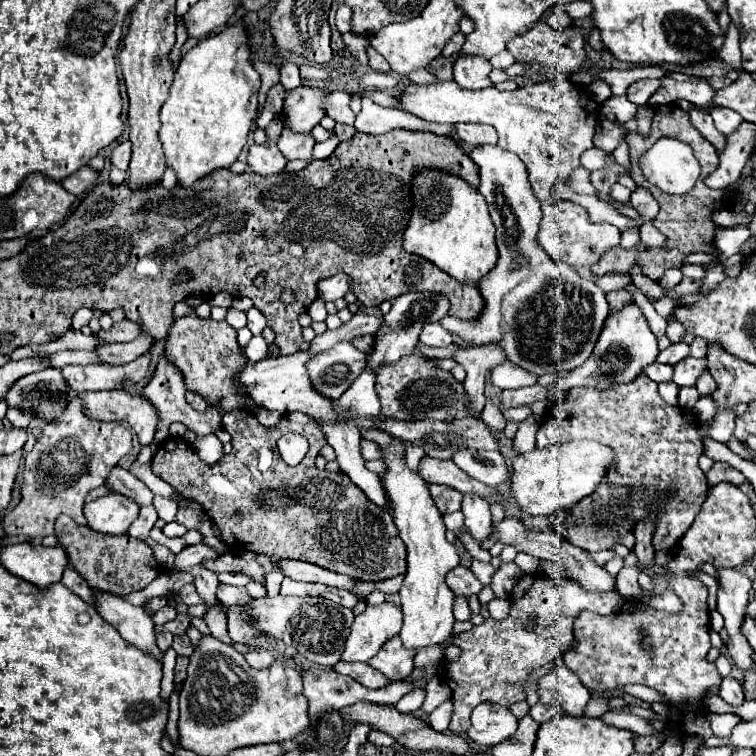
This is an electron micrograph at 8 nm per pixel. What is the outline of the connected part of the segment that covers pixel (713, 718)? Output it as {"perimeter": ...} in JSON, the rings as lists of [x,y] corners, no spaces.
{"perimeter":[[[701,707],[701,711],[707,715],[709,723],[711,723],[711,729],[717,737],[729,737],[733,727],[739,723],[739,717],[733,715],[733,713],[727,713],[727,715],[717,715],[717,713],[711,713],[707,711],[705,707]]]}

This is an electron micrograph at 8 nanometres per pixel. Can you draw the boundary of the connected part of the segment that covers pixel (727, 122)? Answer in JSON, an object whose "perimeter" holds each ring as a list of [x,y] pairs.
{"perimeter":[[[725,107],[711,109],[711,117],[713,117],[713,121],[715,121],[715,127],[717,127],[721,133],[725,133],[725,135],[729,135],[731,131],[735,131],[735,129],[743,123],[743,117],[741,117],[737,111],[725,109]]]}

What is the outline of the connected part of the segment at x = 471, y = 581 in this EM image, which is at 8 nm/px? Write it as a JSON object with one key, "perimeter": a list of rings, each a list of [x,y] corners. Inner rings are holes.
{"perimeter":[[[461,565],[447,573],[447,585],[453,591],[453,595],[465,595],[465,597],[477,595],[483,589],[479,579],[473,575],[473,571]]]}

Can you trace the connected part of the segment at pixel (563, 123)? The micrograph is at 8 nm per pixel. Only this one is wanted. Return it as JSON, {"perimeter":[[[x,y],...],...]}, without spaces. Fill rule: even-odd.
{"perimeter":[[[555,79],[555,81],[537,83],[537,85],[527,85],[527,87],[519,87],[515,91],[499,91],[497,87],[467,91],[467,89],[459,89],[459,85],[455,85],[455,81],[439,81],[439,83],[431,83],[431,85],[411,83],[405,87],[405,91],[401,95],[397,95],[397,103],[399,103],[401,111],[411,113],[423,121],[433,121],[433,123],[489,123],[489,125],[493,125],[499,133],[497,147],[515,153],[525,163],[529,183],[533,187],[533,195],[541,203],[555,201],[551,189],[553,189],[553,183],[557,183],[563,199],[569,199],[569,201],[583,205],[589,214],[590,221],[611,223],[619,231],[633,227],[625,215],[621,215],[617,209],[613,209],[609,203],[599,200],[597,196],[577,195],[571,189],[563,187],[563,181],[570,176],[575,167],[579,167],[581,153],[593,147],[593,135],[595,135],[595,129],[599,123],[599,119],[597,119],[599,117],[599,105],[589,99],[589,93],[585,89],[575,87],[569,79]]]}

